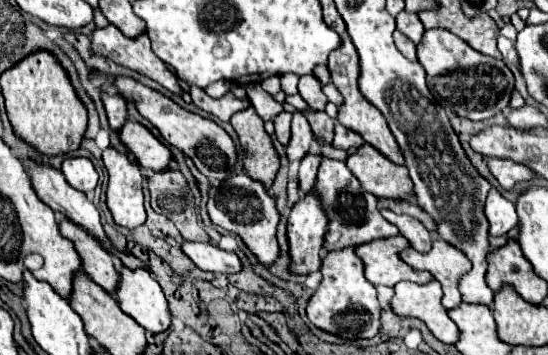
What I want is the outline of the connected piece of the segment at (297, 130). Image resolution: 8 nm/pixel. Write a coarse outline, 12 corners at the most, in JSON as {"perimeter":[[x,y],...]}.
{"perimeter":[[302,111],[292,113],[292,139],[290,161],[302,159],[314,133]]}

